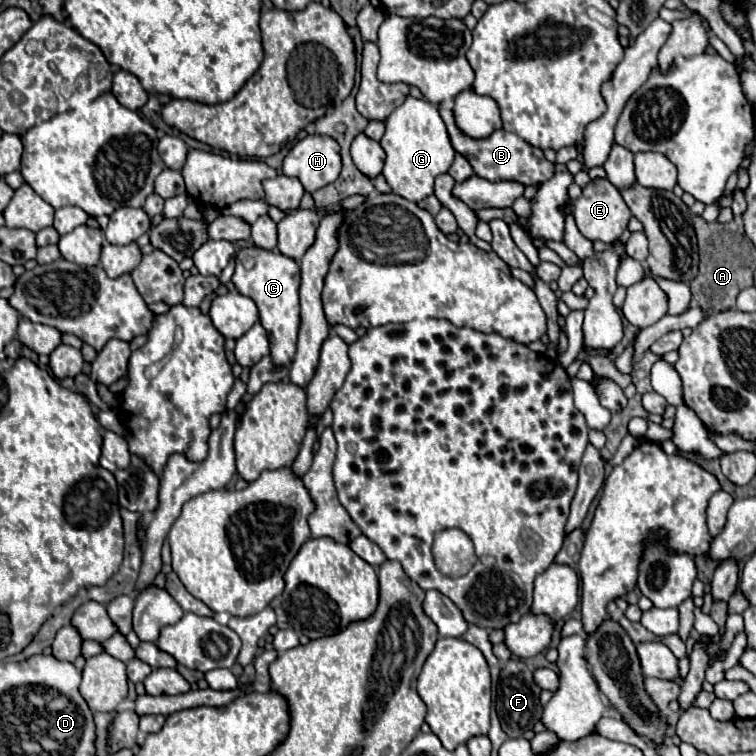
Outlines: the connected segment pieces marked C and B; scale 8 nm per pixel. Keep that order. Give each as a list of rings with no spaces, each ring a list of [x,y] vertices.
[[[257,246],[241,248],[235,258],[235,274],[233,274],[235,288],[249,296],[259,308],[259,322],[267,330],[271,358],[277,368],[289,366],[295,356],[297,332],[299,332],[299,284],[301,272],[299,264],[281,252],[263,250]]]
[[[439,108],[439,112],[441,112],[441,116],[443,116],[445,124],[447,124],[453,148],[461,156],[465,156],[469,160],[469,164],[473,166],[477,176],[481,176],[485,180],[517,180],[523,186],[535,186],[535,184],[541,184],[541,182],[549,180],[555,174],[555,168],[545,158],[543,150],[541,148],[533,148],[531,144],[525,144],[525,140],[521,140],[517,134],[497,130],[497,132],[493,132],[485,140],[471,140],[471,138],[467,138],[465,134],[461,134],[457,130],[457,126],[453,122],[453,112],[451,110]]]

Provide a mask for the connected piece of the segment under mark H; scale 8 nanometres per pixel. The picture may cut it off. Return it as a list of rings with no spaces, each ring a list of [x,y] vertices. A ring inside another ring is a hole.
[[[313,134],[299,140],[283,160],[283,174],[299,178],[307,192],[315,192],[341,172],[341,148],[325,134]]]

